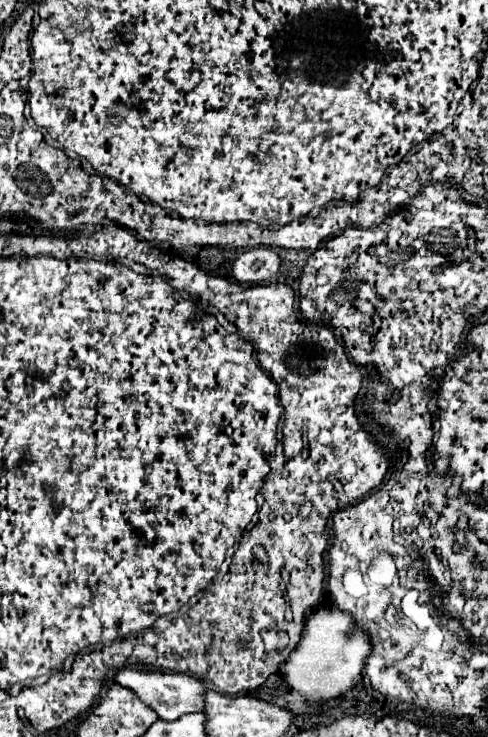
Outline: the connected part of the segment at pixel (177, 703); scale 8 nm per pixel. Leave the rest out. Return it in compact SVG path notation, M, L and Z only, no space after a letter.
M121 668L115 676L115 682L123 684L123 686L131 688L135 694L139 694L139 700L143 700L151 710L155 710L161 720L179 720L179 716L183 716L183 714L203 712L205 688L199 680L195 680L187 674L161 674L159 670L139 672L133 668Z

